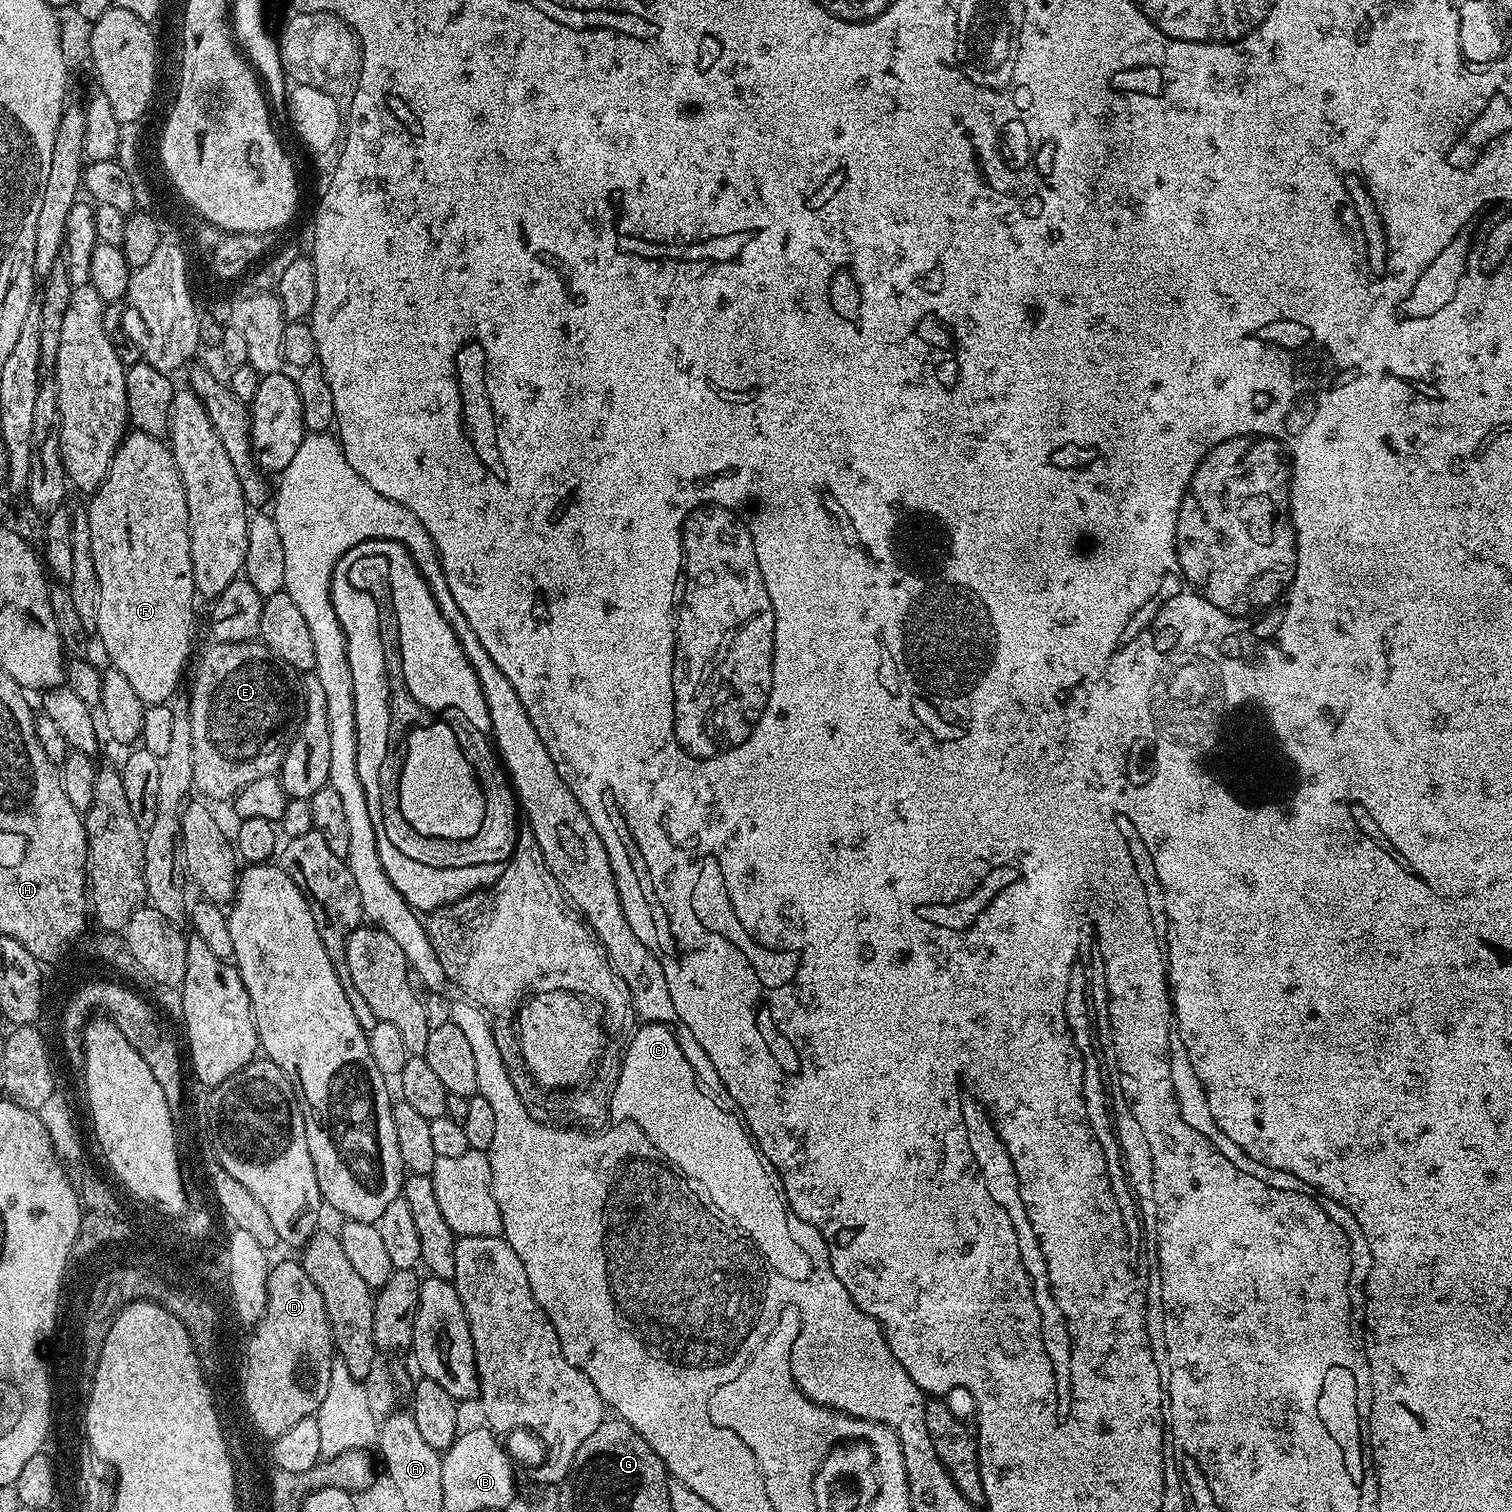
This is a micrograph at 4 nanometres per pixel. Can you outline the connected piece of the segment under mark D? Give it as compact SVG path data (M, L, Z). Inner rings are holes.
M280 1260L268 1270L268 1301L266 1310L255 1321L256 1329L251 1329L252 1348L248 1348L248 1368L244 1368L244 1388L248 1388L248 1407L252 1409L257 1424L264 1433L290 1430L294 1422L313 1415L320 1407L324 1391L330 1386L330 1370L334 1363L332 1327L318 1294L318 1286L306 1274L303 1263L296 1260Z

